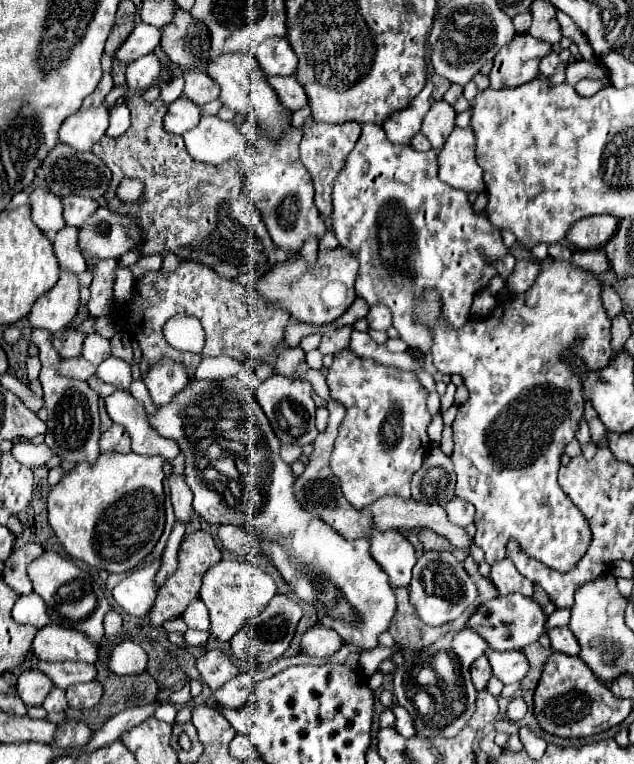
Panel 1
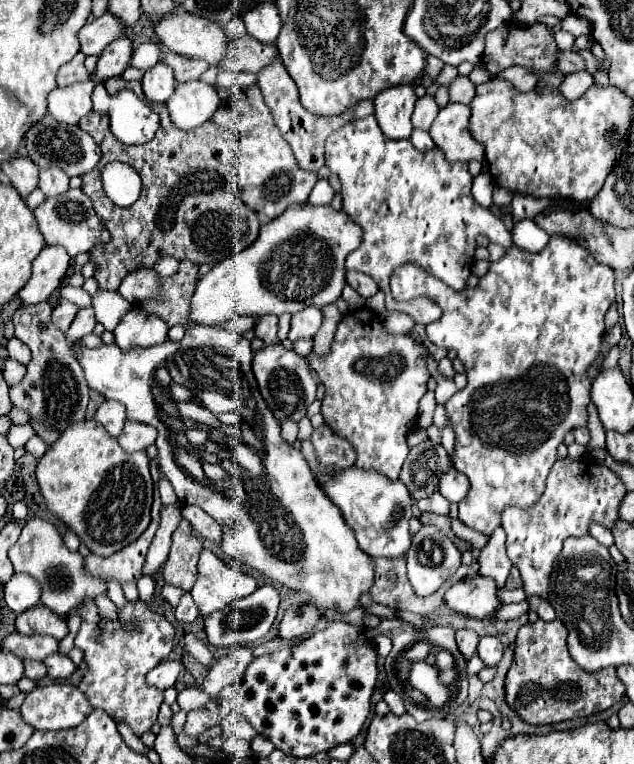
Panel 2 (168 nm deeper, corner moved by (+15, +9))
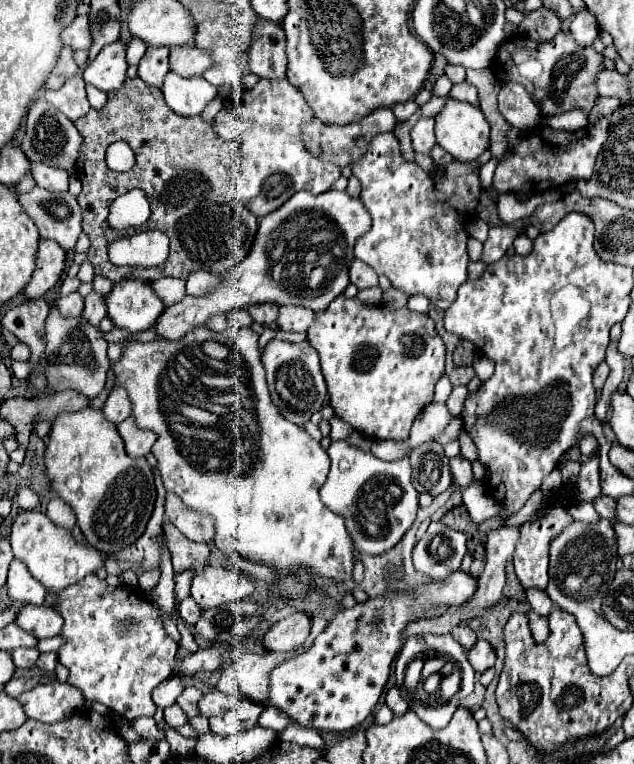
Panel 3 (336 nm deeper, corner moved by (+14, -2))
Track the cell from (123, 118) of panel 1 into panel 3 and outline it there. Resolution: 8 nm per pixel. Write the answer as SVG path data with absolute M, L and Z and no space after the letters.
M86 86L86 90L88 90L88 102L90 102L90 106L94 110L102 110L106 106L106 92L94 90L92 86Z

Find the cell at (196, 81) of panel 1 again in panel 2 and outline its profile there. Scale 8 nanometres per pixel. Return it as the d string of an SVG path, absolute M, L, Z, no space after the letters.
M173 51L165 53L163 61L167 61L167 65L173 67L175 79L179 83L185 83L185 81L191 81L191 79L199 79L201 73L209 67L207 63L201 63L201 59L185 59L183 55L177 55Z

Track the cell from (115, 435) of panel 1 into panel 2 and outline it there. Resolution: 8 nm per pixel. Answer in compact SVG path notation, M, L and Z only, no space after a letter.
M103 401L95 413L95 419L109 431L109 435L117 437L123 429L125 421L125 407L117 401Z

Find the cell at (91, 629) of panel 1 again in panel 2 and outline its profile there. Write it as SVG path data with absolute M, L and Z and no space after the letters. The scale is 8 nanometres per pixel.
M33 517L23 525L19 541L9 549L9 559L19 573L29 573L41 581L41 603L53 609L57 615L67 617L69 611L75 611L85 597L97 597L101 591L107 591L103 579L99 575L89 573L85 569L85 559L79 551L69 551L63 543L57 527L41 517Z

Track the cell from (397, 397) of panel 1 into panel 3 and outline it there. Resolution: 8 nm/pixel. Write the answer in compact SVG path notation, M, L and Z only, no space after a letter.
M338 296L336 300L330 302L330 306L326 310L316 314L314 326L310 326L310 330L308 330L308 342L310 342L310 346L314 346L314 350L320 356L322 374L324 374L324 380L326 380L326 386L328 386L328 394L330 394L330 406L334 408L336 418L348 422L356 432L360 432L360 434L364 434L368 438L376 438L376 440L408 440L410 426L412 426L414 418L432 402L434 384L444 376L444 354L446 354L446 348L444 348L444 342L440 340L440 336L434 330L434 322L428 316L420 316L420 314L408 312L406 308L396 310L396 312L388 312L382 306L364 306L356 298Z

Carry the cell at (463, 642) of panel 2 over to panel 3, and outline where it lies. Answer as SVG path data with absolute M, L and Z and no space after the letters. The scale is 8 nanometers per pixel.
M458 624L450 630L450 636L464 648L464 650L470 650L474 644L476 644L476 632L466 626L466 624Z

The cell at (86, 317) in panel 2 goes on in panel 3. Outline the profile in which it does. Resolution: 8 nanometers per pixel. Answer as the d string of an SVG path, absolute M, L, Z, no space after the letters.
M90 292L90 296L84 300L84 312L82 312L82 318L92 324L92 326L100 326L102 318L106 318L106 302L96 296L96 292Z

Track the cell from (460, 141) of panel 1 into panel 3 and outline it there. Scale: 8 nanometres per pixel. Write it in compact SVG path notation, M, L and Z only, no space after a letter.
M448 98L442 112L436 114L436 142L448 154L452 154L454 160L462 160L462 162L476 160L482 152L488 150L488 138L490 138L490 126L478 106Z

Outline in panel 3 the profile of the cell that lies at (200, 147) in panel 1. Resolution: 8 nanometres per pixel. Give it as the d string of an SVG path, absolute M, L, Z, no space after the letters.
M178 74L166 76L162 86L166 104L180 116L200 116L202 110L216 98L216 88L204 78L180 78Z

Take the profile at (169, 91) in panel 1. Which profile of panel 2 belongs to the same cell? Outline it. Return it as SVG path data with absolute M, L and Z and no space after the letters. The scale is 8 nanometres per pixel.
M141 43L133 53L133 65L137 69L151 69L159 59L159 47L155 43Z

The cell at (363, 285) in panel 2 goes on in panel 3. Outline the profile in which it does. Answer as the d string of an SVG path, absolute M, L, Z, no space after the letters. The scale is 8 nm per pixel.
M354 260L350 264L350 284L354 284L358 290L374 288L378 284L378 276L374 274L374 270L370 270L370 266Z

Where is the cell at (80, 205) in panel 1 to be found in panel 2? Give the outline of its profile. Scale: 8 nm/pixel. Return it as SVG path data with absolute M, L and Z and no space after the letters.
M49 167L39 171L39 189L45 193L45 197L61 195L69 189L69 177L59 167Z

